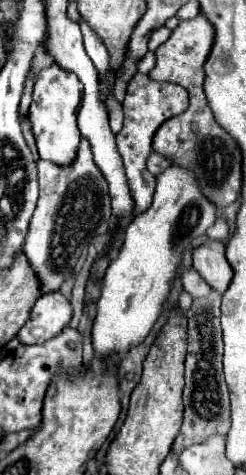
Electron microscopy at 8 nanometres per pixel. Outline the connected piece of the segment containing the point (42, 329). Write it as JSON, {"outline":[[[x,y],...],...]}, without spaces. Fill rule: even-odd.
{"outline":[[[60,292],[40,296],[30,312],[28,322],[20,328],[18,340],[22,344],[42,344],[60,334],[70,320],[72,306]]]}

